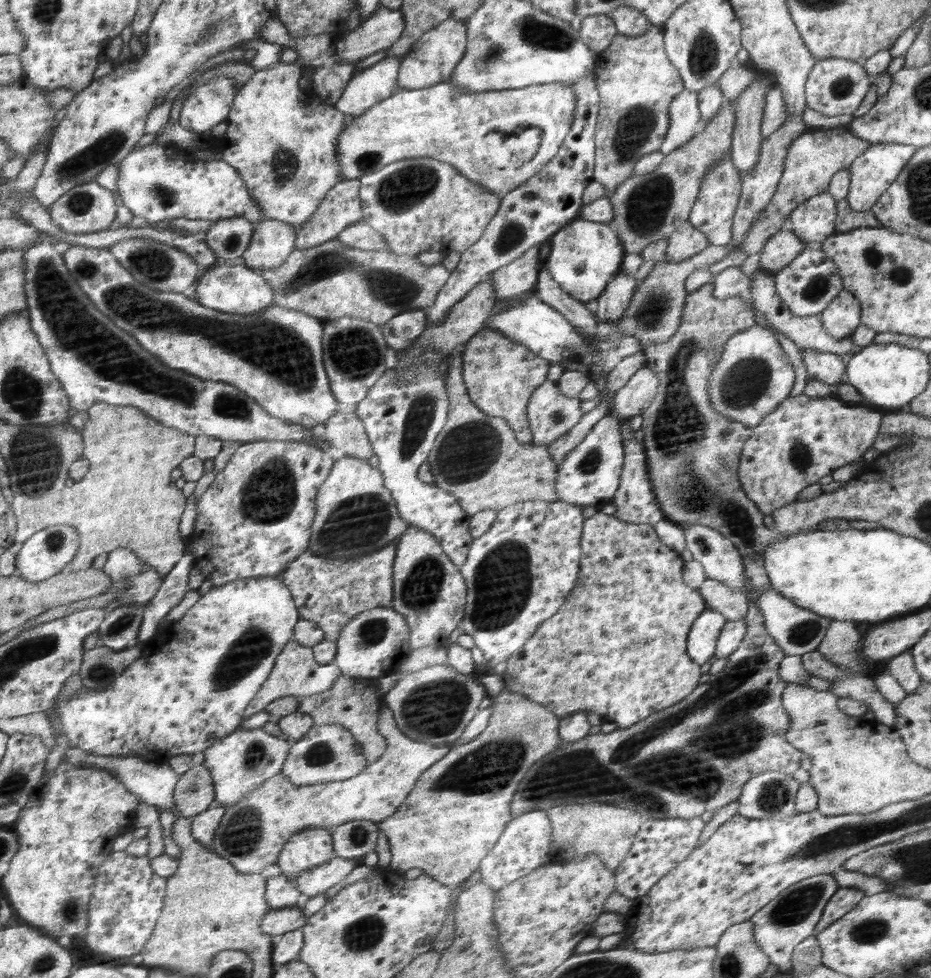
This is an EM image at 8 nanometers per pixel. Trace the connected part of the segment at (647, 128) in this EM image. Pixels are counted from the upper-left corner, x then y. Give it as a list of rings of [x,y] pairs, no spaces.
[[[653,26],[644,34],[635,37],[617,33],[609,48],[604,53],[597,53],[593,74],[600,102],[595,128],[595,164],[592,180],[604,185],[606,194],[614,193],[618,185],[634,175],[634,163],[638,159],[659,150],[670,128],[668,108],[672,99],[685,90],[678,69],[666,56],[665,40],[662,40],[660,29],[661,27]]]

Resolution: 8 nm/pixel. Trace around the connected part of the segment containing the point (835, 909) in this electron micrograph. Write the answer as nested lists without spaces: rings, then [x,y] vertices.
[[[844,886],[830,897],[828,904],[824,907],[821,918],[816,924],[815,933],[821,932],[840,917],[847,914],[852,907],[856,907],[864,898],[864,891],[858,887]]]

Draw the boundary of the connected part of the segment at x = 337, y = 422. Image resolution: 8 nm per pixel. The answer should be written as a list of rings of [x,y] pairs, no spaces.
[[[340,411],[334,413],[334,416],[325,423],[322,440],[344,451],[345,456],[368,461],[373,455],[364,424],[356,415],[356,411],[346,414]]]

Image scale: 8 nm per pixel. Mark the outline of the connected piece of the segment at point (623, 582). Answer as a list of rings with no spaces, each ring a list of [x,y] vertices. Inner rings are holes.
[[[597,511],[586,519],[586,526],[582,528],[582,542],[580,542],[580,571],[576,586],[568,593],[562,606],[556,611],[554,616],[542,622],[538,630],[528,638],[522,648],[516,650],[506,660],[506,670],[502,673],[503,686],[510,690],[512,694],[520,694],[531,702],[543,705],[559,717],[574,713],[596,713],[602,718],[608,714],[606,721],[616,722],[620,728],[630,728],[637,722],[644,721],[651,714],[670,706],[677,705],[678,702],[685,701],[685,698],[700,684],[700,676],[705,676],[705,672],[700,672],[700,665],[691,659],[686,652],[687,636],[689,630],[696,620],[706,610],[704,599],[696,590],[688,587],[684,583],[684,560],[680,558],[680,553],[670,550],[666,544],[660,542],[656,536],[654,525],[636,524],[622,521],[616,515],[607,515],[602,511]]]

